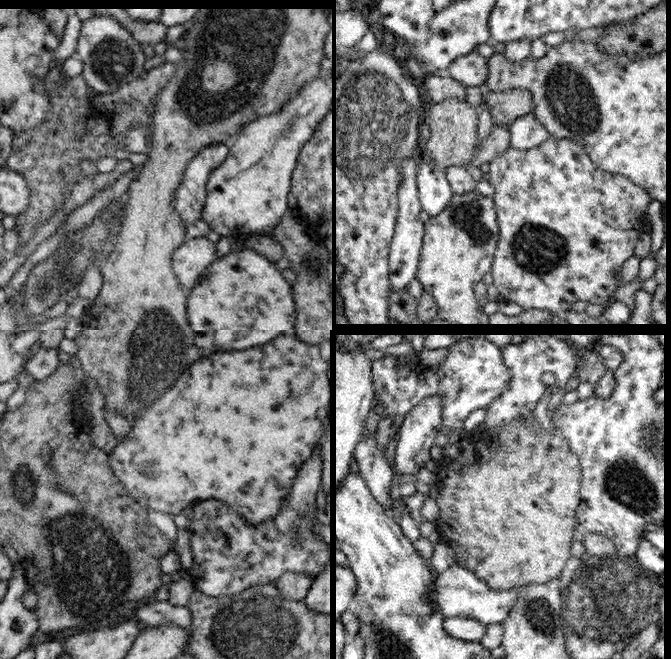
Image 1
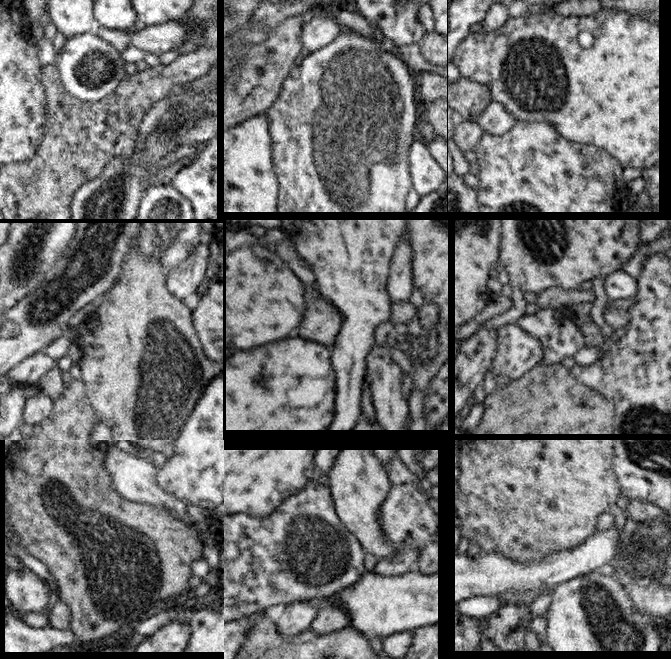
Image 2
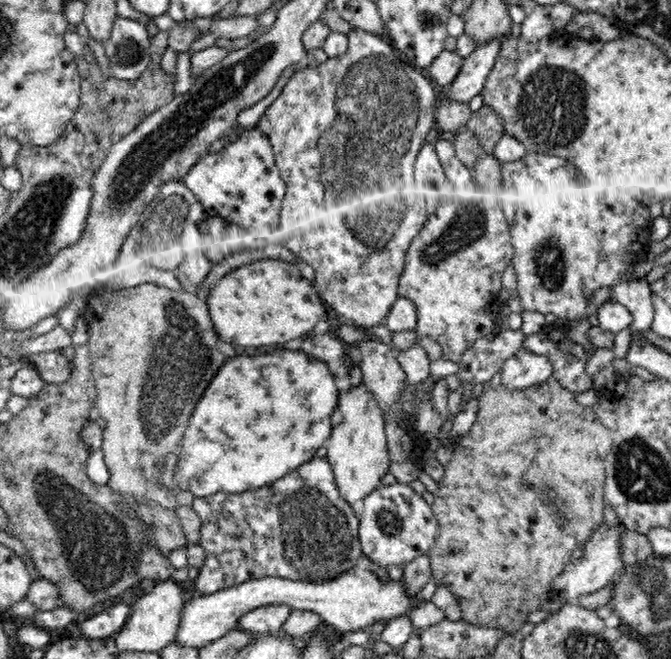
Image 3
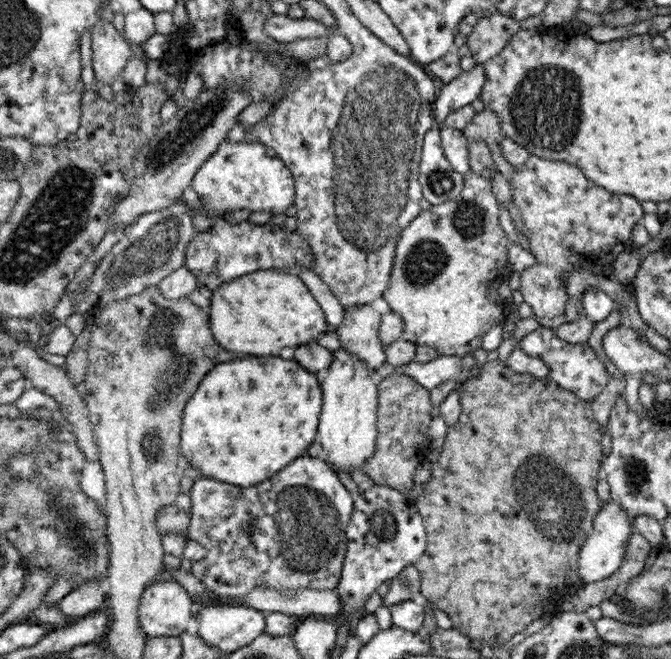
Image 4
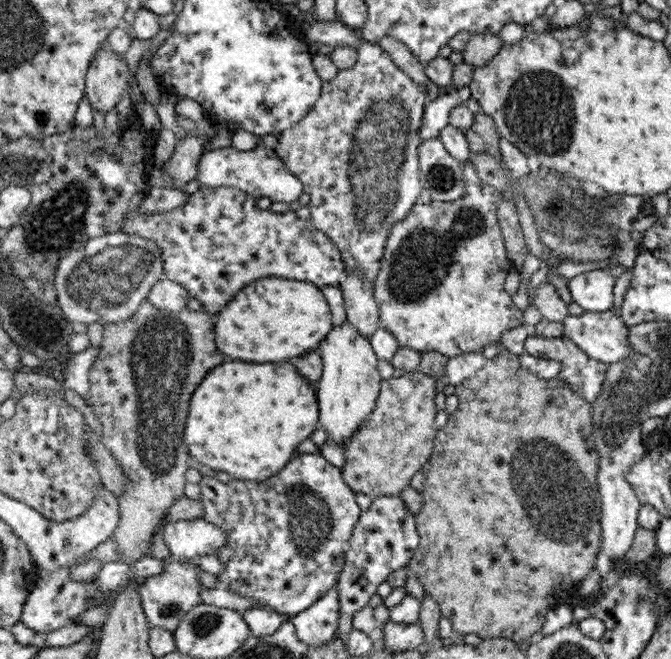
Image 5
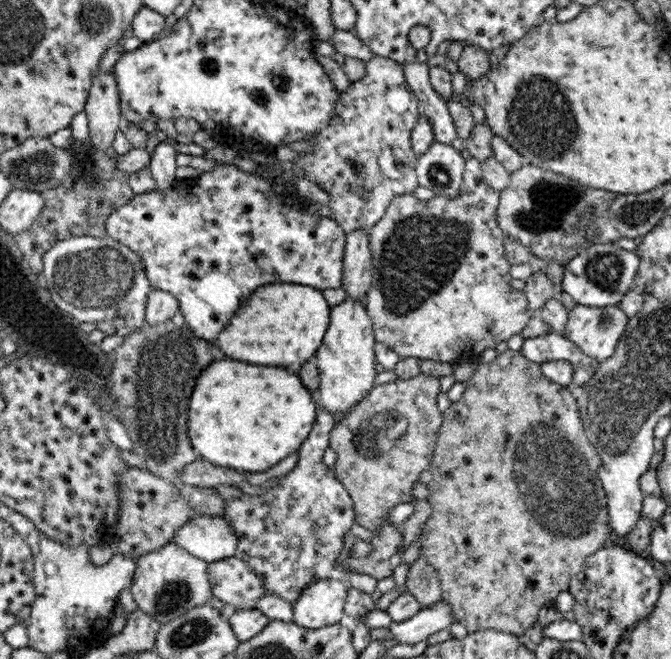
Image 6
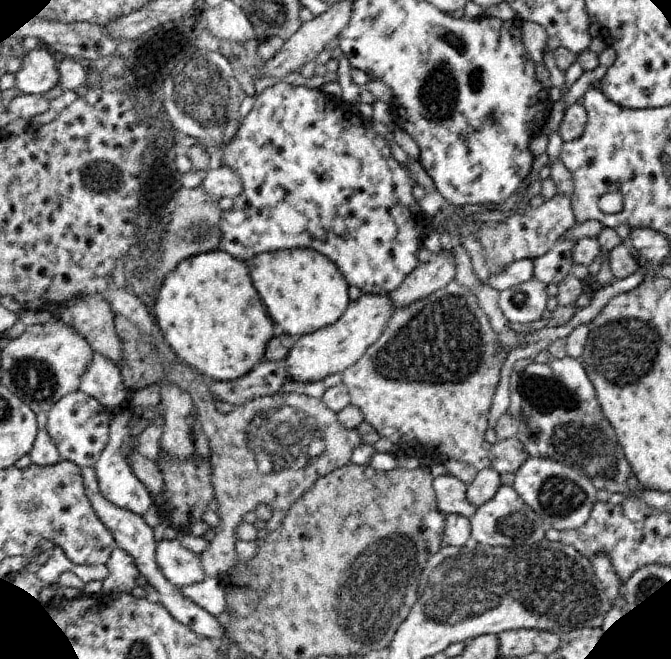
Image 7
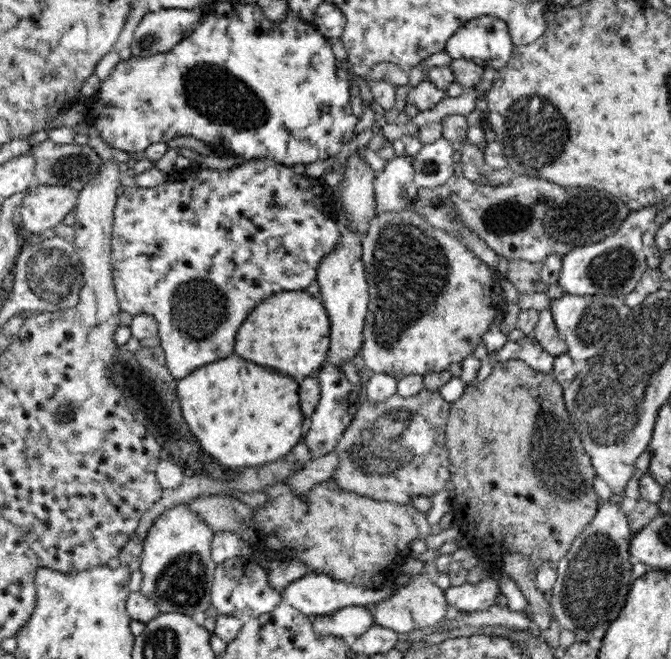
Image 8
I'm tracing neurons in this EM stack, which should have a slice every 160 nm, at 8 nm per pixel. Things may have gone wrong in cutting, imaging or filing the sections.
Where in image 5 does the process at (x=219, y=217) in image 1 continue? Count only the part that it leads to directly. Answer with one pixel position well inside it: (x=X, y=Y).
(x=261, y=173)

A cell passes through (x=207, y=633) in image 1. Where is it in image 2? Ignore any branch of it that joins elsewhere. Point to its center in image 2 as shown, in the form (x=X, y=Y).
(x=265, y=649)

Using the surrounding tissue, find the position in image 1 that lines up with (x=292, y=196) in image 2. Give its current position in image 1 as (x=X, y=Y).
(x=300, y=210)

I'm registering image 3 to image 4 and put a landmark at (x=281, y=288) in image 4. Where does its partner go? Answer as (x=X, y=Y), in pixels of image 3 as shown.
(x=288, y=287)

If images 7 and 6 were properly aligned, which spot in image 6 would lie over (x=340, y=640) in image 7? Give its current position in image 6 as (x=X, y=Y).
(x=573, y=529)

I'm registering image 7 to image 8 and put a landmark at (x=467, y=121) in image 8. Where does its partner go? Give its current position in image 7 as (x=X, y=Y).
(x=579, y=292)

